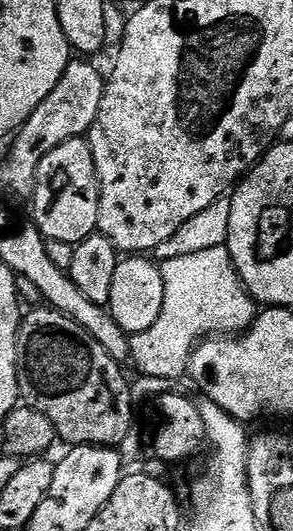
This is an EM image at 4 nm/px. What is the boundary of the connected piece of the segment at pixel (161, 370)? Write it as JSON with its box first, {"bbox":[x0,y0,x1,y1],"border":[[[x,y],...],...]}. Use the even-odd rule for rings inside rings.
{"bbox":[129,247,259,380],"border":[[[228,247],[162,260],[159,267],[163,278],[159,318],[146,332],[138,332],[130,339],[129,355],[139,371],[157,380],[177,380],[188,373],[193,349],[202,340],[244,332],[257,319],[259,305],[245,289]]]}

